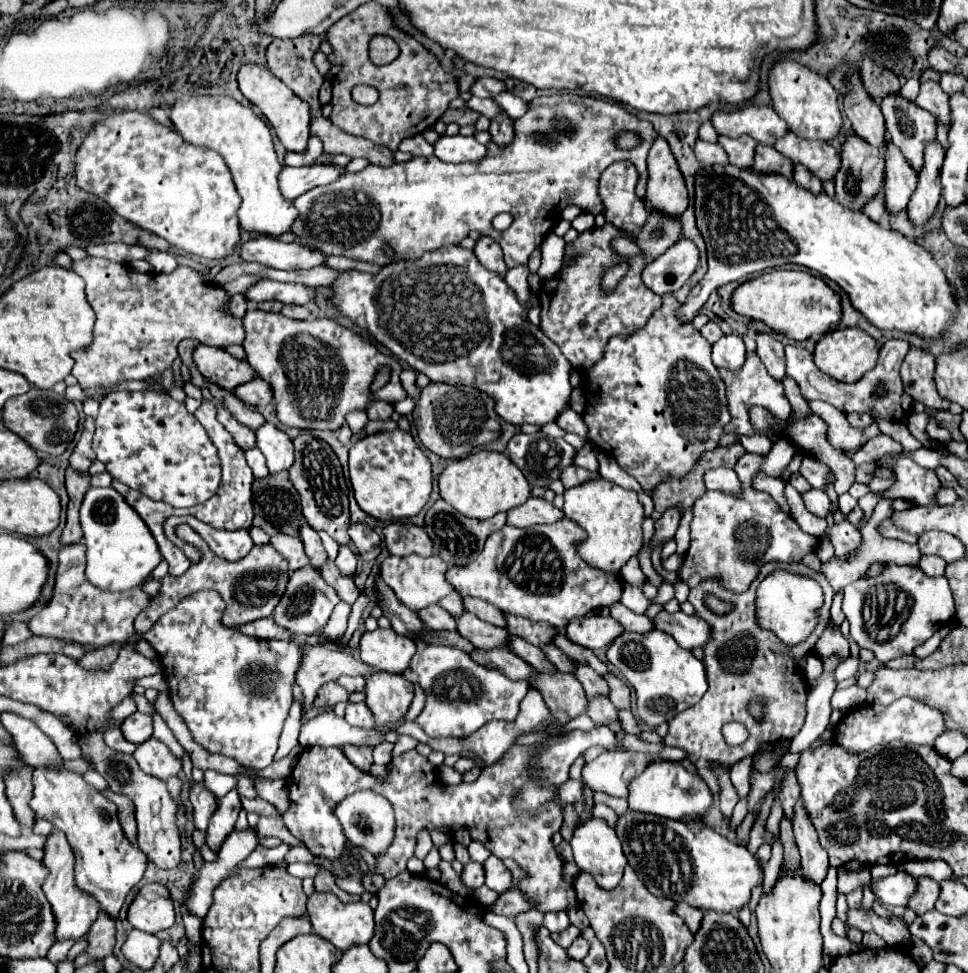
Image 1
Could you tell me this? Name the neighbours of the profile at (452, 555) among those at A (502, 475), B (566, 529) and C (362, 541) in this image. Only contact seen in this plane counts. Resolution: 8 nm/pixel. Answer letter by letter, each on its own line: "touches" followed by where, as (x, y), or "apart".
A: touches (467, 515)
B: touches (466, 563)
C: apart

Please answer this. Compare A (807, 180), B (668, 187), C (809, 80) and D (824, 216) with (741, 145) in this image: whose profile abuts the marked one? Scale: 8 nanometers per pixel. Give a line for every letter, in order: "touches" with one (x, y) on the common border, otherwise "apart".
A: apart
B: apart
C: apart
D: touches (739, 167)

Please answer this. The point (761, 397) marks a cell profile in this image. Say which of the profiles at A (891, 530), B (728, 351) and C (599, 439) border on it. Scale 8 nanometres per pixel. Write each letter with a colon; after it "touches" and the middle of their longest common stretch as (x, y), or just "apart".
A: apart
B: touches (735, 368)
C: touches (725, 397)

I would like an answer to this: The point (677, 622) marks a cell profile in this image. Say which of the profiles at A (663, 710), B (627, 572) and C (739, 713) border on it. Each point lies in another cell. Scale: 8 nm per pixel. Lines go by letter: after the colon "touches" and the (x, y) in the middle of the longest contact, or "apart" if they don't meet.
A: touches (673, 639)
B: apart
C: touches (708, 626)

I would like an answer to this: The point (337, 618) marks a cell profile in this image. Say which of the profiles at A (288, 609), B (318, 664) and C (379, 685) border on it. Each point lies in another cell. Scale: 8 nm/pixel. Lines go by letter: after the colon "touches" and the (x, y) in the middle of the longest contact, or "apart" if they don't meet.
A: touches (327, 621)
B: touches (320, 644)
C: apart

